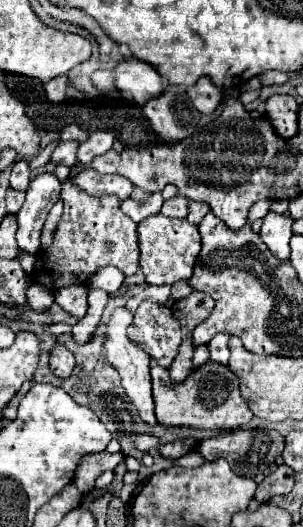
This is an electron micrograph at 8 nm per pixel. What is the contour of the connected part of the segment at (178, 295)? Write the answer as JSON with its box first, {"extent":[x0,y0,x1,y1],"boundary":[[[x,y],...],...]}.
{"extent":[172,281,192,301],"boundary":[[[186,281],[172,283],[172,299],[174,299],[174,301],[180,301],[180,299],[188,297],[190,293],[192,293],[192,287],[190,287]]]}

